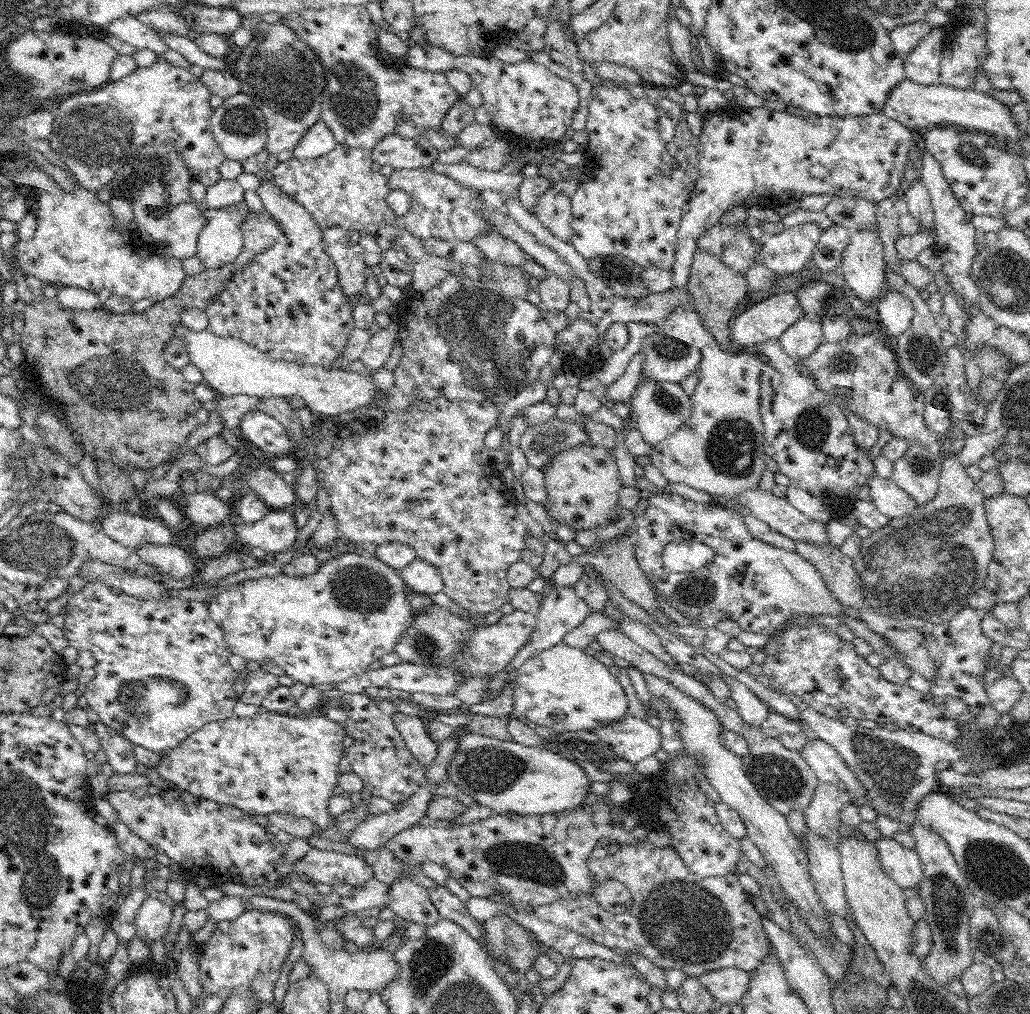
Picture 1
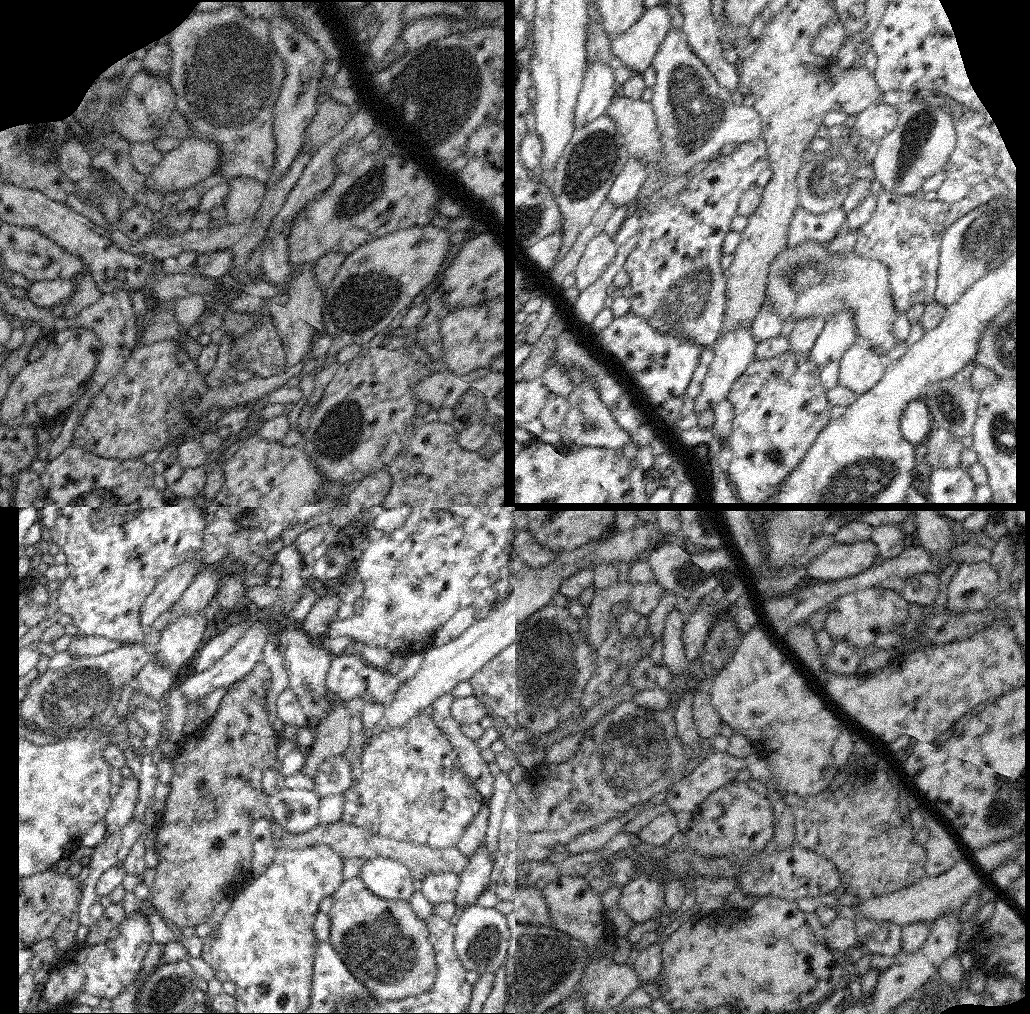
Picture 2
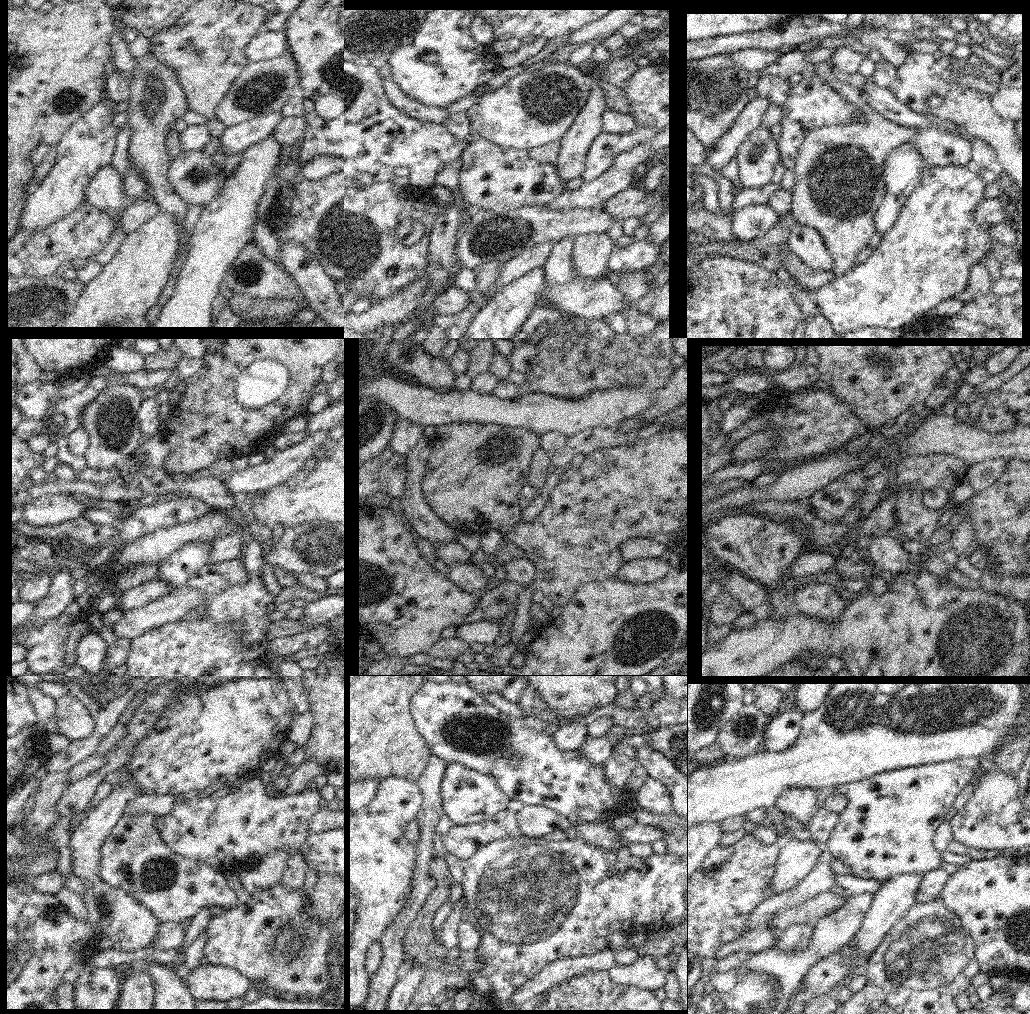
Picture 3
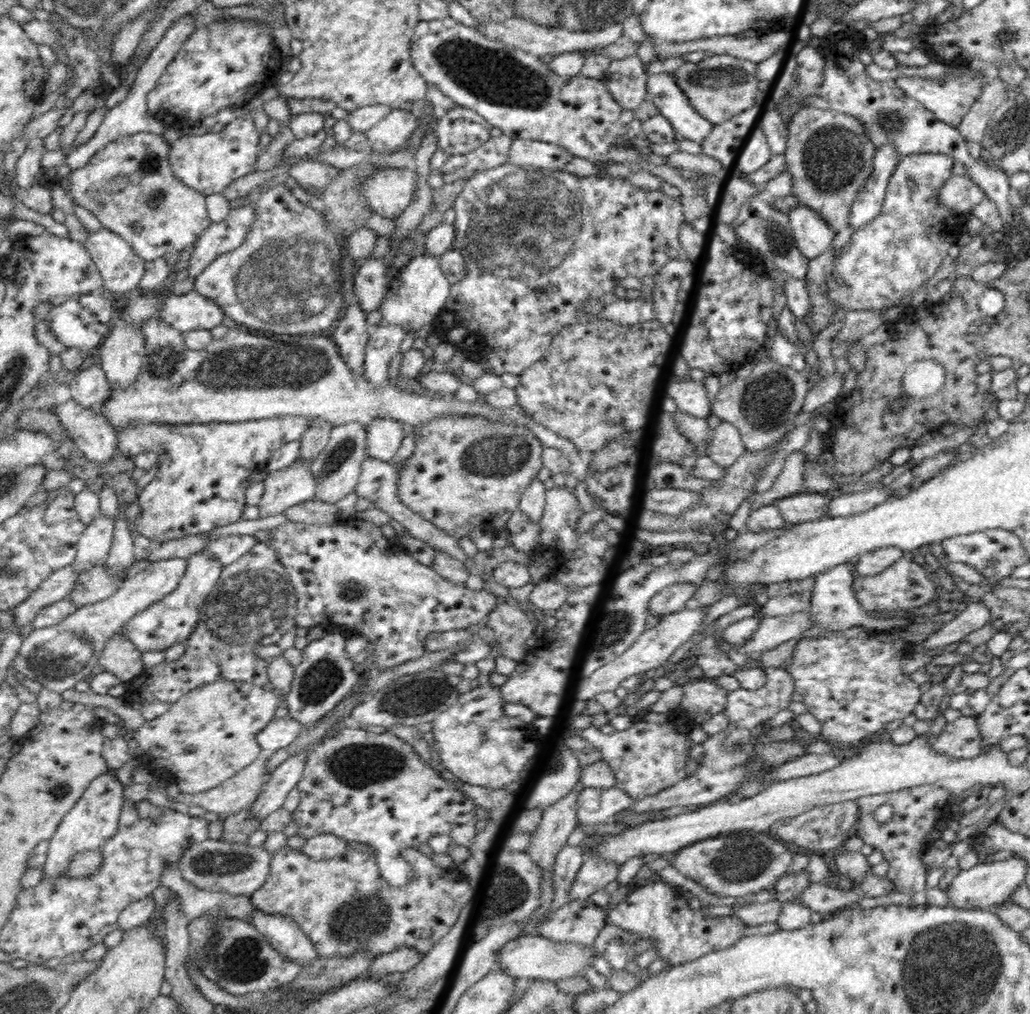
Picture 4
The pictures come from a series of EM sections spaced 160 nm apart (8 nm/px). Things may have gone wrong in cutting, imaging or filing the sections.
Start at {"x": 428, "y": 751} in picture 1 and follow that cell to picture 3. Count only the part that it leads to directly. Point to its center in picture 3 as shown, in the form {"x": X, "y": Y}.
{"x": 574, "y": 143}

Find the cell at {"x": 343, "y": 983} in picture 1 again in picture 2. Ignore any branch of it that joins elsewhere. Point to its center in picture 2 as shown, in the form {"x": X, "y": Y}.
{"x": 187, "y": 163}

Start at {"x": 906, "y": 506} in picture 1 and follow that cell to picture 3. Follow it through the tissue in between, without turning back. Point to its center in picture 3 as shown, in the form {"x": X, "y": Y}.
{"x": 797, "y": 858}

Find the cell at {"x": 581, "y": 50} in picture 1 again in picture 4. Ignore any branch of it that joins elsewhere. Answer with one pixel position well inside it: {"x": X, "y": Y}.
{"x": 356, "y": 40}

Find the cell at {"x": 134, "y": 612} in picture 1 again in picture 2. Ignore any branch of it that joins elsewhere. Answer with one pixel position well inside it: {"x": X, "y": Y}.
{"x": 125, "y": 522}

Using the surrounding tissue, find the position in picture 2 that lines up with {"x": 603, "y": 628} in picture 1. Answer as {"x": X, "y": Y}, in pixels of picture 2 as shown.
{"x": 535, "y": 358}

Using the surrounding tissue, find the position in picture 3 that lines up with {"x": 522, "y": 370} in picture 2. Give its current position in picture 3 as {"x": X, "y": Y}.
{"x": 474, "y": 618}

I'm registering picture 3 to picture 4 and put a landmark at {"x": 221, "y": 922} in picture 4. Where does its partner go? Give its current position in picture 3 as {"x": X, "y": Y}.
{"x": 220, "y": 231}

